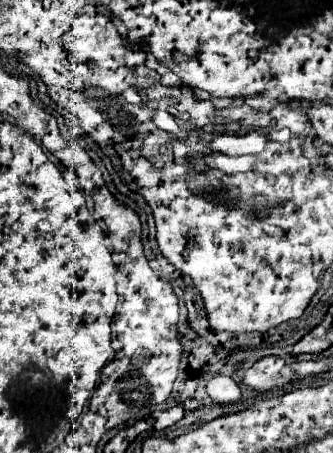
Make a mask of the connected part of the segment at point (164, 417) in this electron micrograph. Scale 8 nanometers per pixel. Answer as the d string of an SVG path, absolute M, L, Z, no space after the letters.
M182 404L164 411L157 411L152 414L154 419L154 428L156 430L164 430L180 421L184 414L185 410Z

